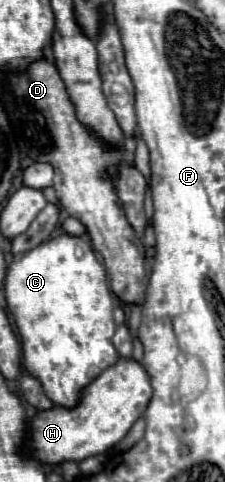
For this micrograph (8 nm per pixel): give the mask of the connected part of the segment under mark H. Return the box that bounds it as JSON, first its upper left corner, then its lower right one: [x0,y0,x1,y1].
[27,359,153,465]

